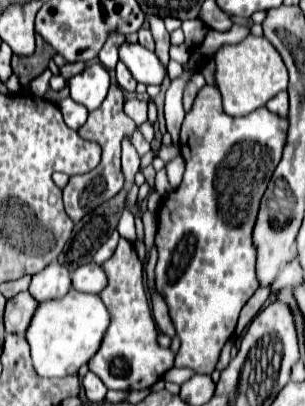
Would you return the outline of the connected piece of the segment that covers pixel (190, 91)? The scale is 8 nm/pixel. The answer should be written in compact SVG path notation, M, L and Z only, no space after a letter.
M197 71L197 73L193 75L193 79L189 81L189 85L185 87L185 95L183 95L183 107L185 107L185 109L193 107L193 101L195 101L195 97L197 97L197 93L201 91L203 85L205 85L205 79L203 79L201 71Z

